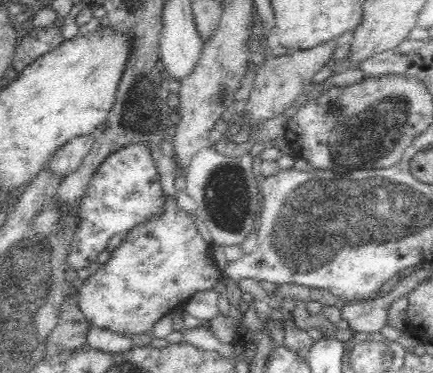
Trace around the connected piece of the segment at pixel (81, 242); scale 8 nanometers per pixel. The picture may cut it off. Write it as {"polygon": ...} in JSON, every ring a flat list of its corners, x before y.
{"polygon":[[146,142,128,145,106,157,89,184,86,197,80,201,80,221,73,233,68,256,68,266,76,272,96,262,98,253,106,249,111,237,126,233,134,225,160,214,165,205,165,195]]}

